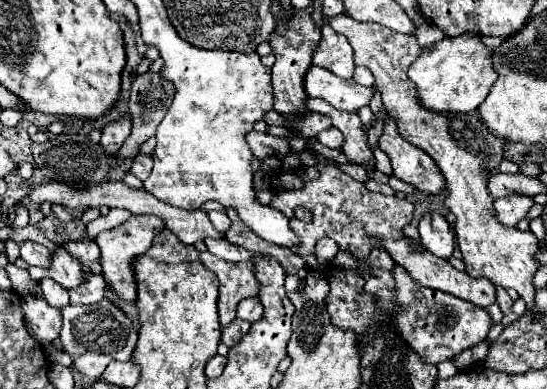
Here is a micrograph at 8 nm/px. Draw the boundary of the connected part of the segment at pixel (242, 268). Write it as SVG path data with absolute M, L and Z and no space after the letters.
M209 251L199 255L199 261L217 275L219 279L219 321L221 325L229 325L235 319L235 309L241 299L259 295L259 281L255 277L253 263L229 263L217 259Z

